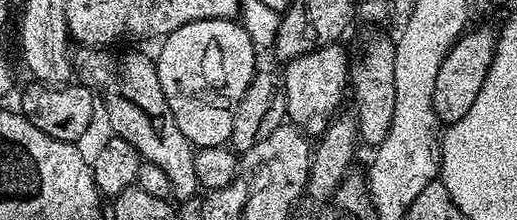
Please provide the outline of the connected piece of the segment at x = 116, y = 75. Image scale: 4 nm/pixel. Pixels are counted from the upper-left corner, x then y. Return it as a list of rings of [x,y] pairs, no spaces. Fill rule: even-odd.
[[[82,46],[73,57],[75,69],[86,75],[85,83],[95,89],[102,88],[110,132],[130,142],[143,161],[160,166],[170,179],[175,197],[186,200],[196,195],[200,192],[194,161],[196,148],[184,138],[180,126],[176,126],[176,118],[172,118],[172,110],[168,110],[164,90],[160,90],[157,63],[142,52],[130,52],[117,64],[110,52],[113,51],[98,46]]]

